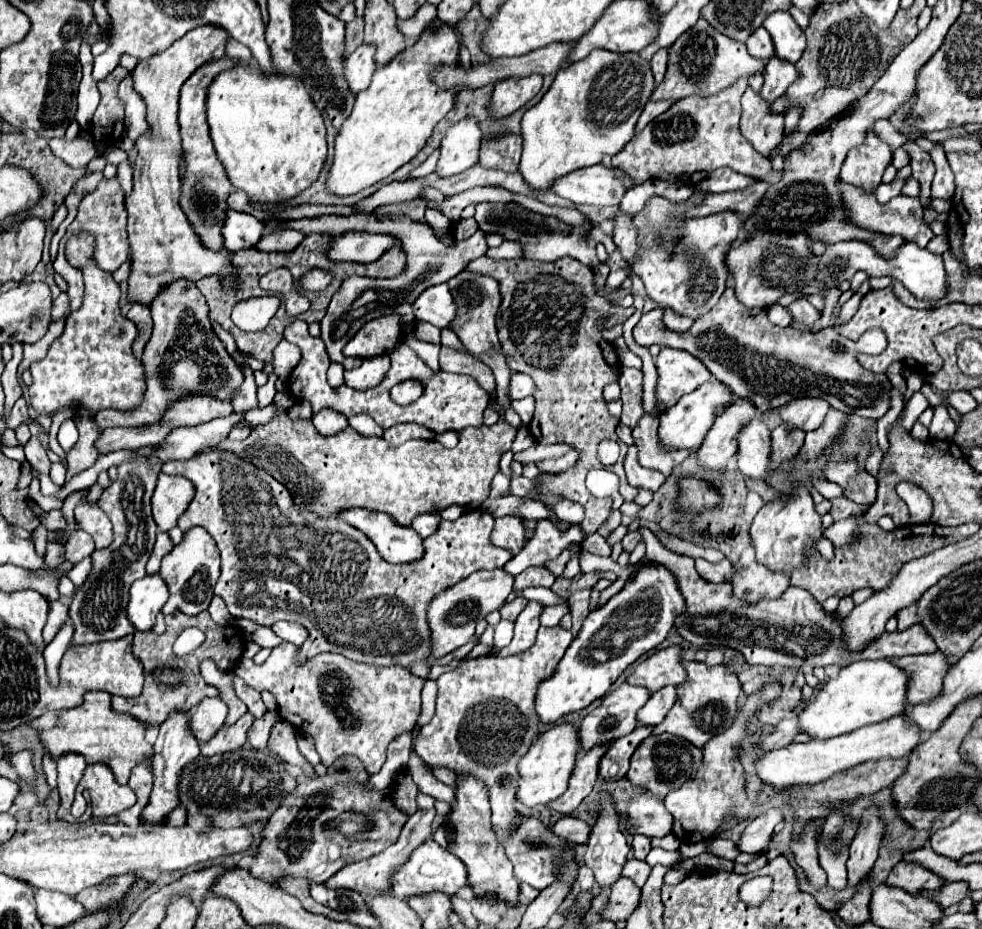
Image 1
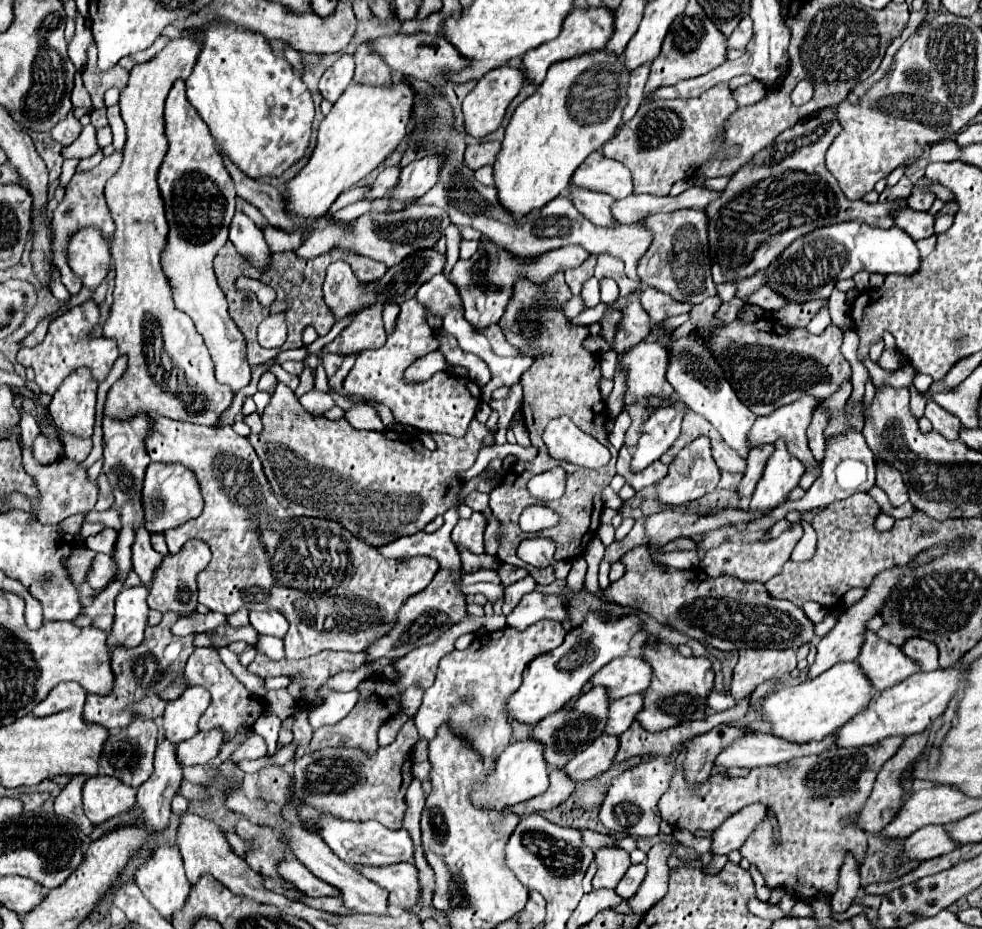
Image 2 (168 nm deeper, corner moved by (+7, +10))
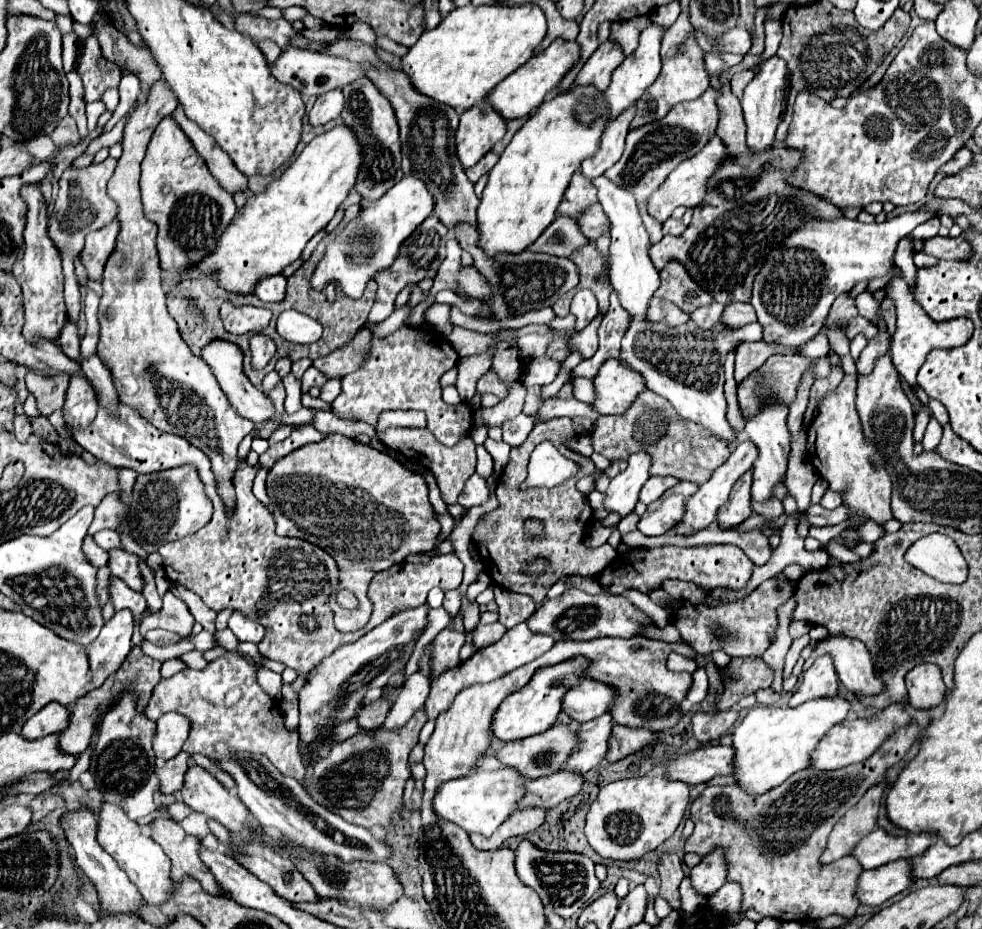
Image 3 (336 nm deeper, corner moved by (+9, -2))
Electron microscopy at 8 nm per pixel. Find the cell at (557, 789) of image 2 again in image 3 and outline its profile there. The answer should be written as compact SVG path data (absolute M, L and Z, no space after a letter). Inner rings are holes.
M524 809L524 811L514 811L496 831L492 837L484 837L480 833L470 833L470 841L474 847L484 849L484 851L492 851L496 847L500 847L506 839L510 837L524 837L526 833L538 829L544 823L544 809Z

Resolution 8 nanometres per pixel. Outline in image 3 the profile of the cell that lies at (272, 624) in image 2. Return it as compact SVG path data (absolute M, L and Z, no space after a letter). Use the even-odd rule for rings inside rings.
M234 611L228 619L228 627L238 637L238 641L252 641L258 643L264 637L264 627L260 627L256 621L244 617L240 611Z

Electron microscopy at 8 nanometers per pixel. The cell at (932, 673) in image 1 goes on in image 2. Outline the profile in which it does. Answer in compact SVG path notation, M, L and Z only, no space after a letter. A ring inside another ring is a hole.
M874 631L866 633L858 659L860 667L866 671L866 675L870 675L870 681L878 691L890 689L910 675L922 671L918 661L904 655L900 647L878 639Z

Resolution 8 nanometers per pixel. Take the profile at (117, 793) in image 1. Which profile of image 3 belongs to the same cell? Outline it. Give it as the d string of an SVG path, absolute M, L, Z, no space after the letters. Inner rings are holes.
M104 803L100 811L100 823L98 823L98 841L100 845L118 861L118 865L126 871L130 881L138 887L144 901L150 905L162 905L172 895L172 879L170 879L170 863L164 855L162 847L154 843L150 837L146 837L140 831L140 825L130 821L120 805Z

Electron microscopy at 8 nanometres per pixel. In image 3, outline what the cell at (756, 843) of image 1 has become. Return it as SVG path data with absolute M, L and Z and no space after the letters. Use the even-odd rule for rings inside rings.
M714 851L712 855L704 857L702 863L698 863L690 871L692 887L696 893L710 897L716 893L724 883L726 883L726 863L724 863L724 853Z

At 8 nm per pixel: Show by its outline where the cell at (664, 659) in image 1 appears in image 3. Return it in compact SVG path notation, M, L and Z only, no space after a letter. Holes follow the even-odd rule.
M584 679L580 685L574 685L566 691L562 697L562 711L578 721L590 721L608 711L612 705L614 691L610 687L604 687L604 683L596 683L592 679Z

